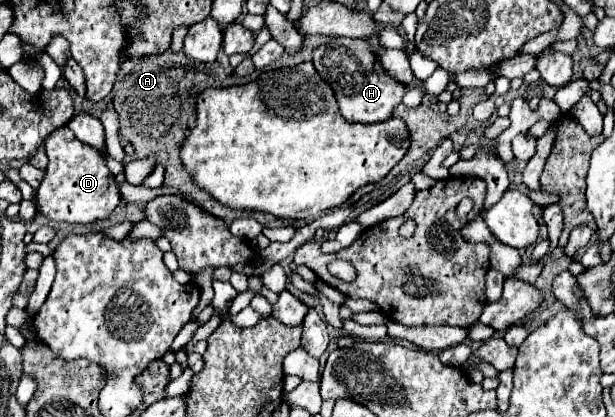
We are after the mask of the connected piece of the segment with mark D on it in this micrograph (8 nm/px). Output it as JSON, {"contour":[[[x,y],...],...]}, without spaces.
{"contour":[[[67,126],[54,130],[46,138],[44,148],[50,162],[44,180],[36,190],[40,212],[52,220],[62,220],[68,224],[92,224],[96,220],[110,218],[114,208],[120,204],[120,194],[114,176],[110,188],[110,170],[102,154],[88,144],[80,144]]]}

